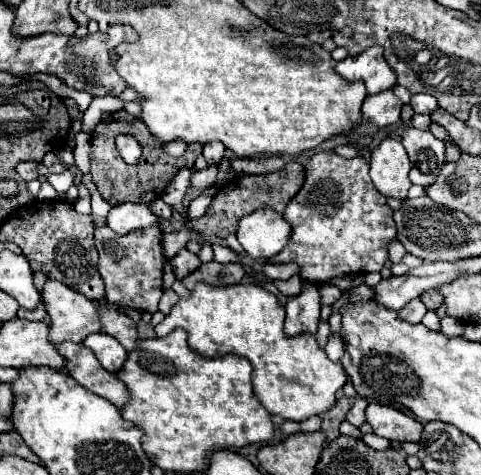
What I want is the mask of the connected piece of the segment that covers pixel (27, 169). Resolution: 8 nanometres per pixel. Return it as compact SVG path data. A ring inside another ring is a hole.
M21 162L16 166L16 171L25 182L29 182L38 179L38 165L35 162Z

